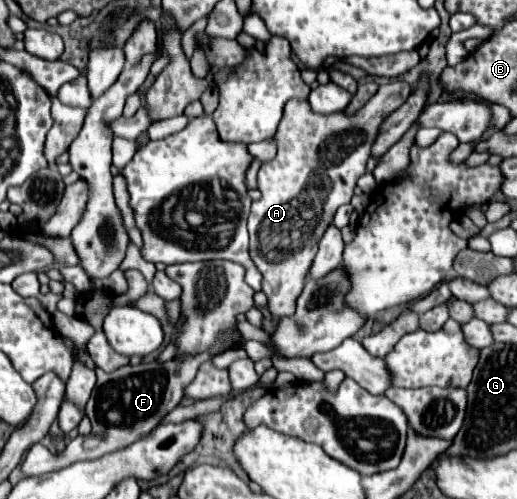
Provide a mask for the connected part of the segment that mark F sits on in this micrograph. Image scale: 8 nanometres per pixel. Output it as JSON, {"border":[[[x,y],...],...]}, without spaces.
{"border":[[[204,350],[198,354],[182,354],[164,364],[150,362],[150,364],[138,364],[138,366],[122,366],[108,374],[104,370],[96,370],[98,382],[86,404],[86,416],[92,420],[92,432],[88,436],[78,436],[72,442],[68,442],[62,454],[52,454],[46,446],[34,444],[22,462],[22,472],[26,476],[40,476],[46,472],[56,472],[78,460],[94,460],[104,454],[116,452],[128,446],[130,442],[136,442],[142,434],[148,434],[154,426],[158,426],[160,420],[172,408],[178,406],[178,402],[184,396],[184,388],[196,378],[198,368],[210,356],[212,352]]]}

